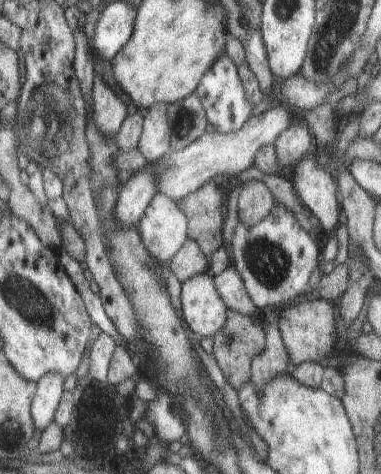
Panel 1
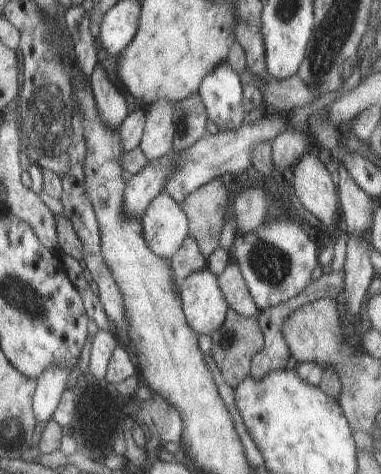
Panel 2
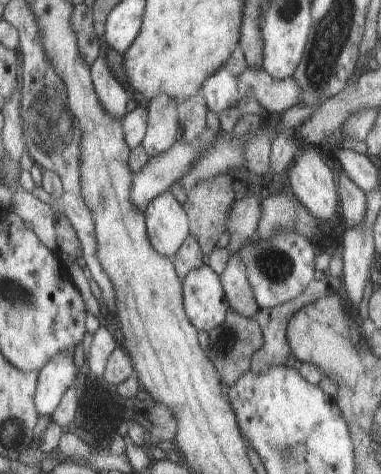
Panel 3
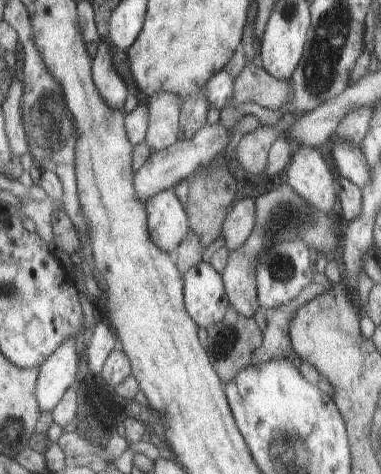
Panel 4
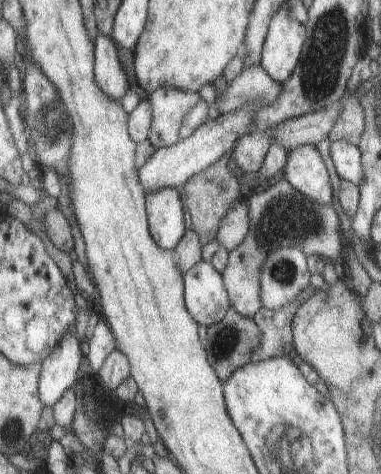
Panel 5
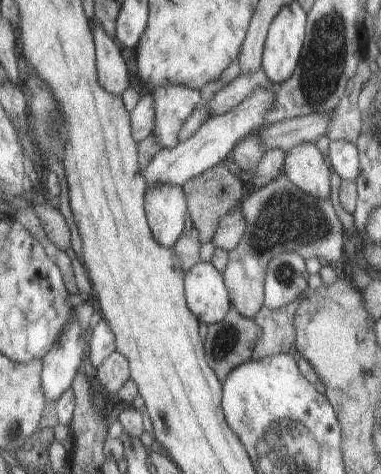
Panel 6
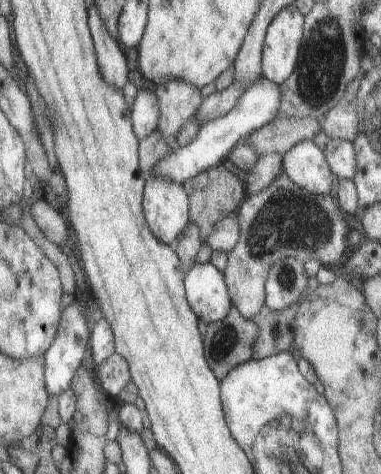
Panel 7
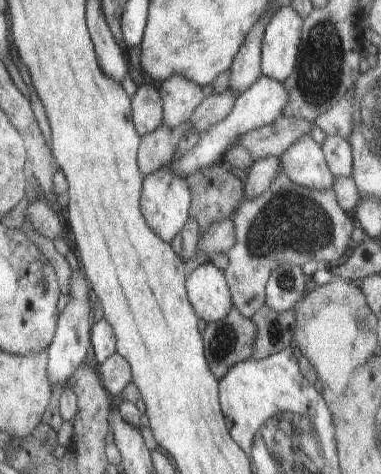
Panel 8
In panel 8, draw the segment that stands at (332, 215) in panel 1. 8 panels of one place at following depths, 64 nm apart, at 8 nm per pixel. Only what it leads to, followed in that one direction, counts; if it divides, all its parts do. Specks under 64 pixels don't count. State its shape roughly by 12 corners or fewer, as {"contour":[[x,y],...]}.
{"contour":[[301,136],[279,156],[293,184],[329,190],[329,170],[321,144]]}

